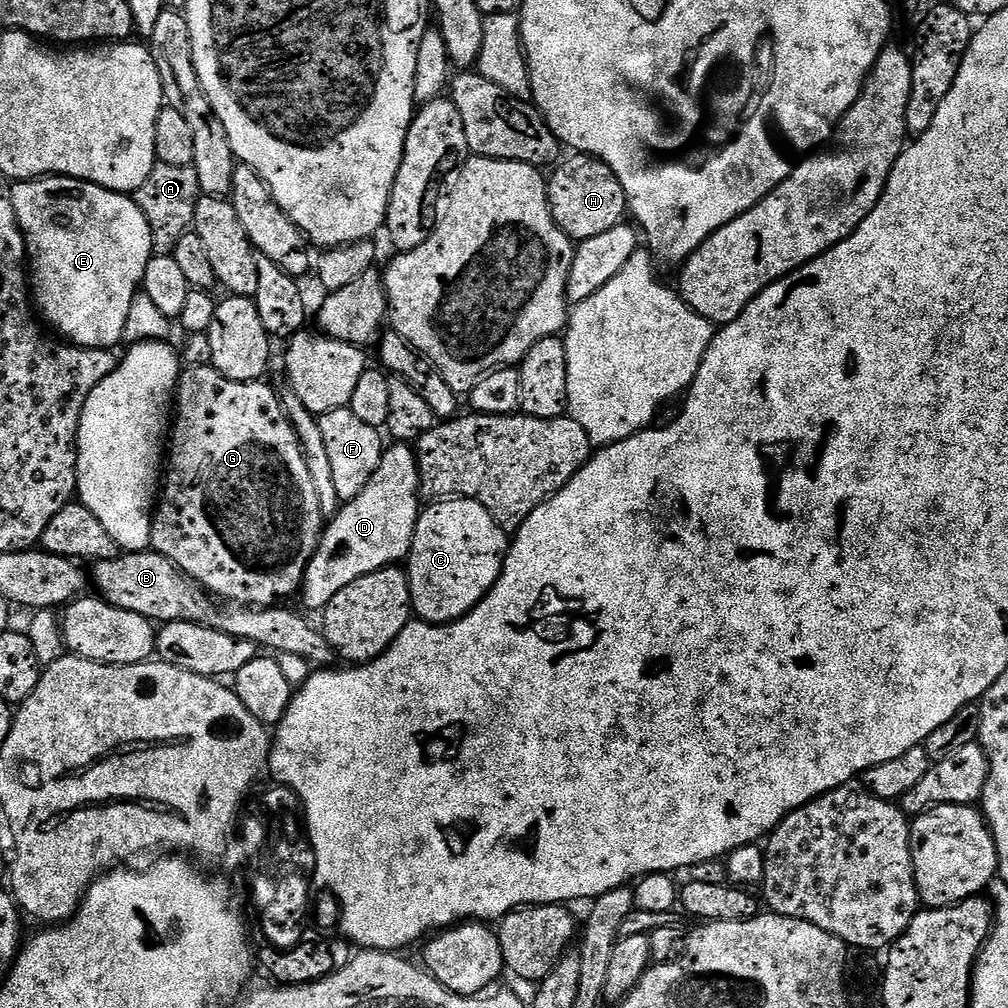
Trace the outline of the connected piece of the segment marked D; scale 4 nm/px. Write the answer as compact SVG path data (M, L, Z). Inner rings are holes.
M404 442L385 447L384 457L370 482L323 525L320 545L304 572L305 606L322 610L350 582L380 568L399 565L412 549L414 530L422 511L420 500L420 471L415 451Z

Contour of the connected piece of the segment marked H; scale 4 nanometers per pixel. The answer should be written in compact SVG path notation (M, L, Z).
M572 154L569 157L569 160L561 159L551 169L552 176L550 172L547 177L548 205L554 222L558 222L560 229L572 241L579 242L594 238L595 235L621 223L626 216L628 199L622 190L622 182L614 178L614 170L610 170L610 166L606 166L594 156Z

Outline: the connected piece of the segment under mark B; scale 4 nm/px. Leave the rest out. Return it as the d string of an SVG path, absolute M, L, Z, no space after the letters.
M124 552L113 560L95 561L93 568L96 569L90 572L90 580L91 583L92 580L96 583L95 591L109 604L122 610L142 614L153 622L189 620L195 624L205 624L207 628L216 628L219 632L246 638L261 649L273 653L285 652L288 656L309 660L316 664L312 666L328 666L333 663L334 653L328 639L306 617L284 608L288 606L221 606L173 560L157 552Z

